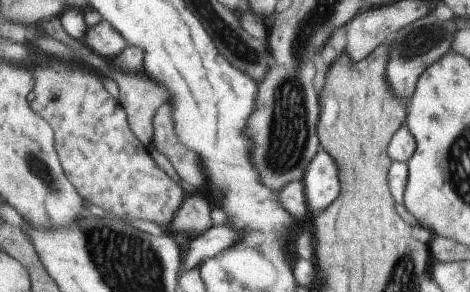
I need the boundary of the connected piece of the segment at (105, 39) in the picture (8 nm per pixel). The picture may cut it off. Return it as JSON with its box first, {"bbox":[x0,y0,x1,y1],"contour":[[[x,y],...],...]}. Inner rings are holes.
{"bbox":[84,20,130,59],"contour":[[[101,20],[95,26],[89,27],[88,31],[86,31],[84,44],[88,49],[104,59],[115,59],[120,53],[124,53],[124,49],[128,49],[130,46],[125,35],[105,20]]]}

